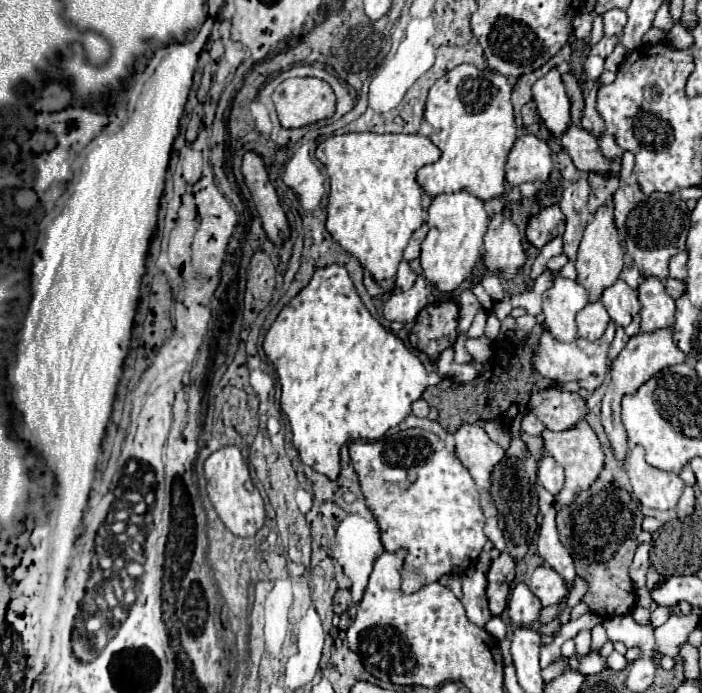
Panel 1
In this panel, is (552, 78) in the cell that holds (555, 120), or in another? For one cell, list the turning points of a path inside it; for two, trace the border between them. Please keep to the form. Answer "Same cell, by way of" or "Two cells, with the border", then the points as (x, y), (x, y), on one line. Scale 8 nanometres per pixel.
Same cell, by way of (561, 99)

